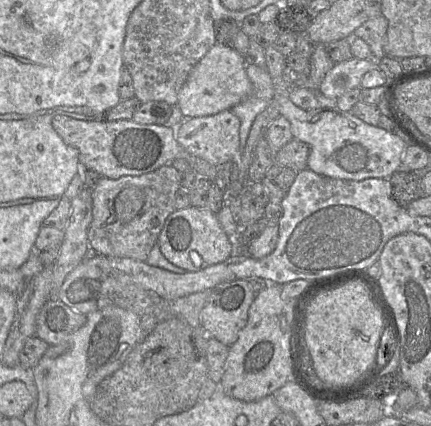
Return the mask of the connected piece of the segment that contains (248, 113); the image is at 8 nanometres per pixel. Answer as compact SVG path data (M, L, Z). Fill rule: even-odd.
M246 65L246 73L252 83L252 92L246 99L230 109L240 121L240 150L245 147L255 117L271 103L276 95L276 81L266 68Z

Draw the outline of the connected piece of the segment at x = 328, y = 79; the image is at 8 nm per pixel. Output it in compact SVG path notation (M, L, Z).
M358 59L335 63L325 75L319 92L329 99L337 99L346 91L360 87L362 77L370 70L378 68L377 60Z

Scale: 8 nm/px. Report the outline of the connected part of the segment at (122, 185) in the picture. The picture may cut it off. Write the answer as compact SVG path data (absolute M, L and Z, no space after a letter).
M163 165L141 175L125 175L117 179L101 177L92 189L92 221L87 230L89 253L98 253L107 257L128 257L146 262L166 218L176 210L175 193L179 188L180 173L171 165Z

